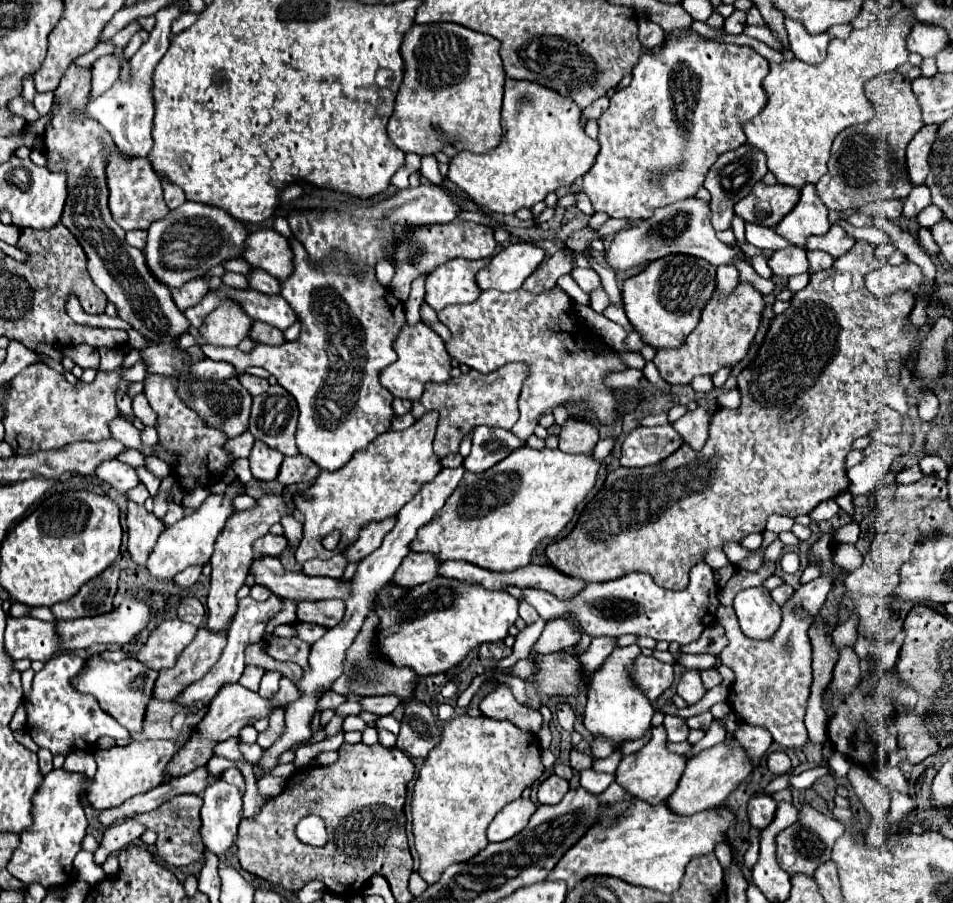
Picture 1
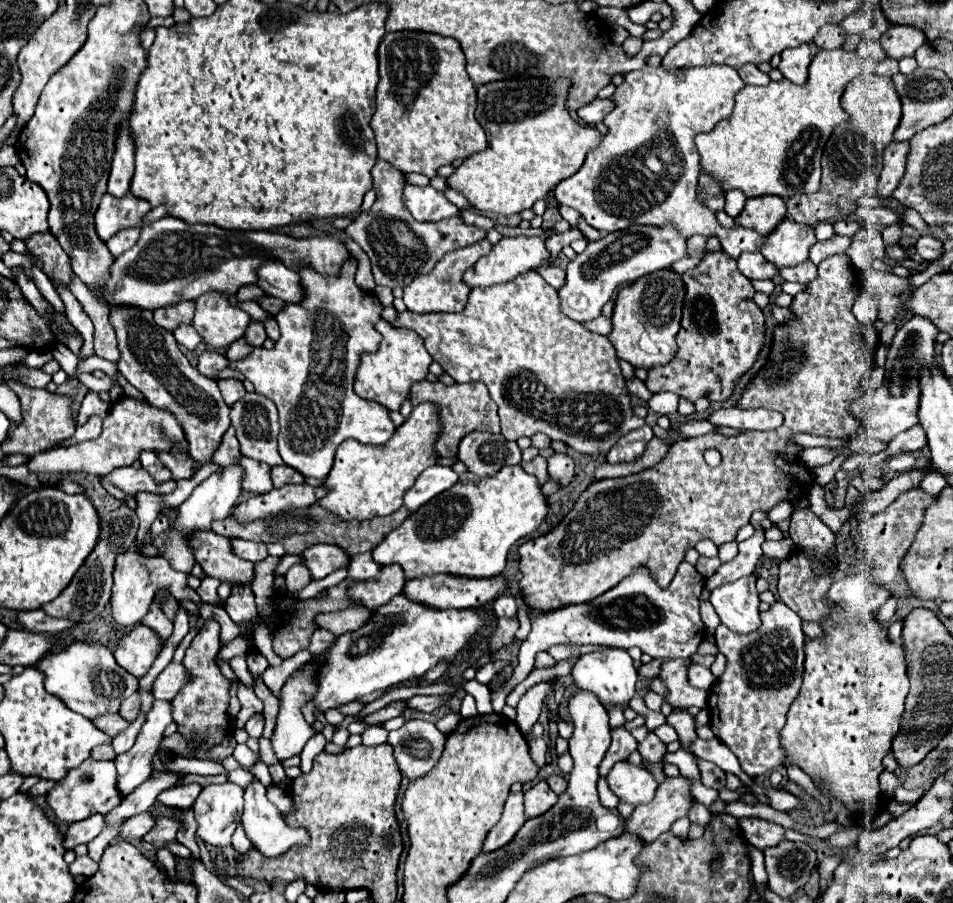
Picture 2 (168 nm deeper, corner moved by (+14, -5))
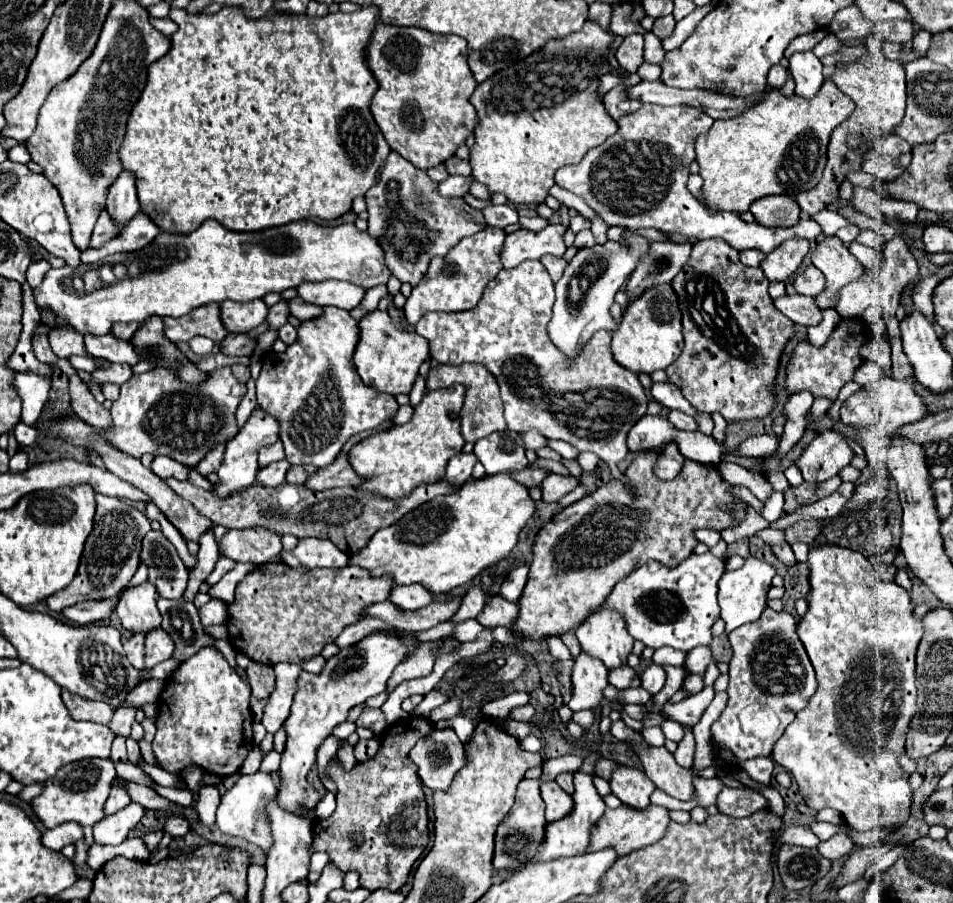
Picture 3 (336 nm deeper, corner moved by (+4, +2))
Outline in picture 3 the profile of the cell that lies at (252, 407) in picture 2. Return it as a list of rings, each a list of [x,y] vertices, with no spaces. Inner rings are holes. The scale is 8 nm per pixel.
[[[278,441],[278,445],[270,445],[270,447],[264,447],[260,449],[260,457],[258,457],[258,467],[266,467],[274,461],[280,461],[284,459],[284,449],[282,449],[282,443]]]

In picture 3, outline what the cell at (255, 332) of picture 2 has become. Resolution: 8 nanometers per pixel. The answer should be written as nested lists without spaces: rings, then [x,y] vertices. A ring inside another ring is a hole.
[[[278,301],[274,307],[270,307],[266,321],[272,329],[280,329],[284,323],[288,323],[288,315],[288,301]]]

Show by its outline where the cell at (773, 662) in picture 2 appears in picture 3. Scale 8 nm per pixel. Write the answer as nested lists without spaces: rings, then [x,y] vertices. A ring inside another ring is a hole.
[[[766,607],[758,621],[734,629],[728,637],[734,649],[734,657],[730,661],[730,683],[728,683],[730,699],[724,713],[710,727],[712,741],[718,747],[728,749],[736,761],[746,761],[758,755],[768,757],[772,753],[772,745],[782,737],[784,729],[794,721],[796,713],[802,711],[808,705],[810,697],[814,695],[818,687],[814,677],[814,667],[804,651],[802,641],[796,635],[796,621],[792,619],[790,613],[784,611],[778,613]]]

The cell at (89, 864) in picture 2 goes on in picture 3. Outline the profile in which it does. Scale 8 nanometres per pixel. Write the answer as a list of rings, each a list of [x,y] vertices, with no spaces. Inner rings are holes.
[[[84,759],[68,763],[56,771],[56,777],[44,781],[42,793],[32,799],[32,809],[46,829],[54,829],[62,823],[76,821],[84,829],[84,839],[90,847],[94,843],[92,827],[104,817],[102,807],[110,793],[110,783],[114,777],[116,769],[110,759]]]

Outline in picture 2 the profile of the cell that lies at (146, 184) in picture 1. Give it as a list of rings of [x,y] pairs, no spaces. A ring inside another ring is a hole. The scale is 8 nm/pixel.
[[[104,194],[102,202],[96,210],[96,232],[106,242],[116,232],[126,228],[140,228],[144,224],[144,216],[152,210],[148,200],[138,200],[134,194],[124,194],[116,198],[112,194]]]

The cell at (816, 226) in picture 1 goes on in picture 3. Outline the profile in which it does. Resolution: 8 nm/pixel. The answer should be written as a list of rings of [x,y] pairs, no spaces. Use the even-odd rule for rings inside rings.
[[[796,237],[792,241],[786,241],[780,249],[774,249],[770,255],[766,255],[766,259],[760,263],[760,269],[764,271],[770,283],[776,281],[784,283],[796,273],[808,251],[810,251],[810,241]]]

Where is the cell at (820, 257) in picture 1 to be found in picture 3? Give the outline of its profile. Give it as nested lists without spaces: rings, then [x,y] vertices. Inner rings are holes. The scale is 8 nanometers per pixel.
[[[810,265],[804,273],[796,275],[796,281],[794,281],[794,289],[802,295],[810,295],[810,297],[816,297],[824,291],[824,275],[820,273],[820,269],[816,269],[814,265]]]

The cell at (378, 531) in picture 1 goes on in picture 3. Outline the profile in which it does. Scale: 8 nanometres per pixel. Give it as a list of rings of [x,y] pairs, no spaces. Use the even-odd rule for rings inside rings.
[[[300,539],[292,551],[282,553],[282,561],[292,567],[344,567],[348,565],[348,555],[340,553],[330,541],[324,539]]]

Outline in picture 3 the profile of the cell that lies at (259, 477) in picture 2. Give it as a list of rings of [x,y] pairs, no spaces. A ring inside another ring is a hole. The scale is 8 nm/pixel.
[[[276,461],[276,463],[258,471],[258,483],[266,485],[266,487],[278,487],[286,481],[284,477],[286,477],[288,469],[290,469],[288,461]]]

